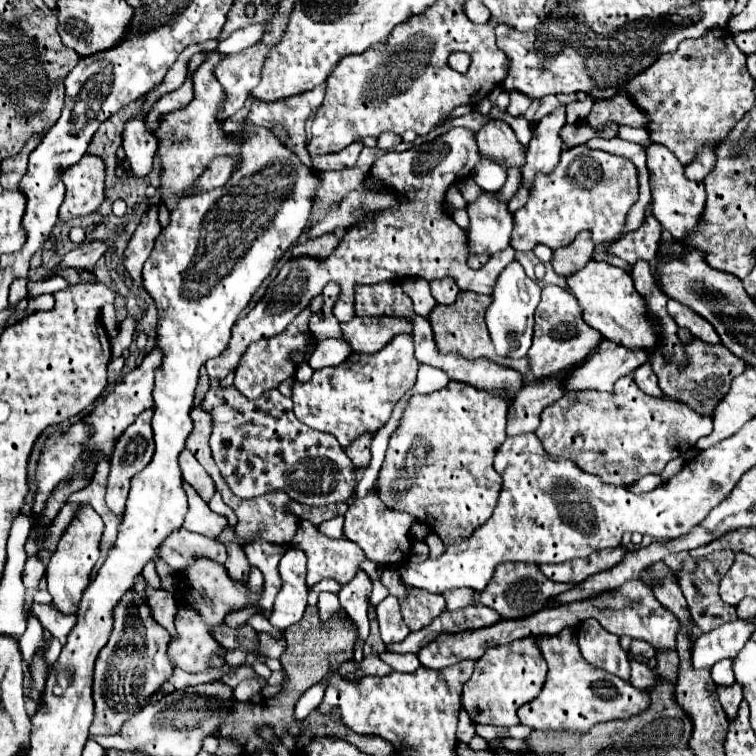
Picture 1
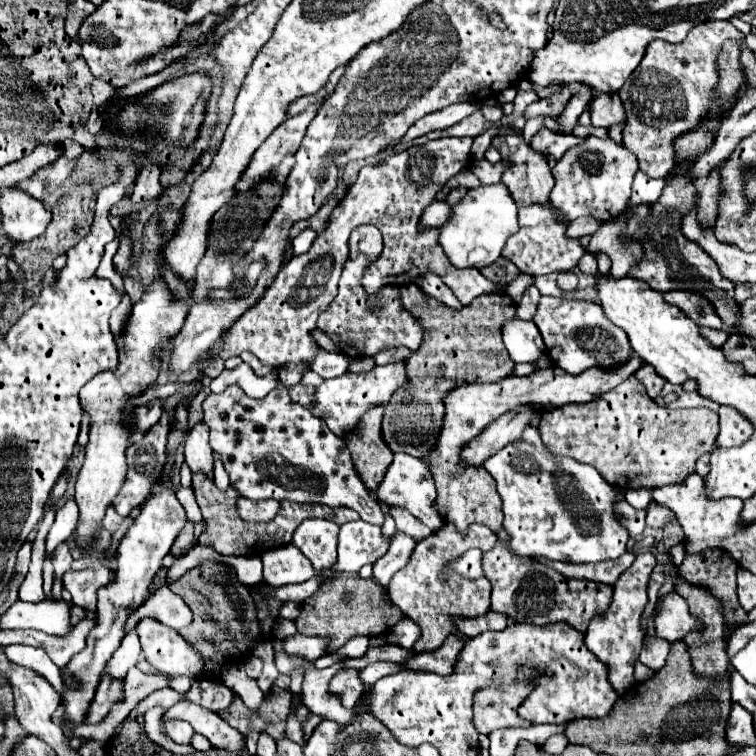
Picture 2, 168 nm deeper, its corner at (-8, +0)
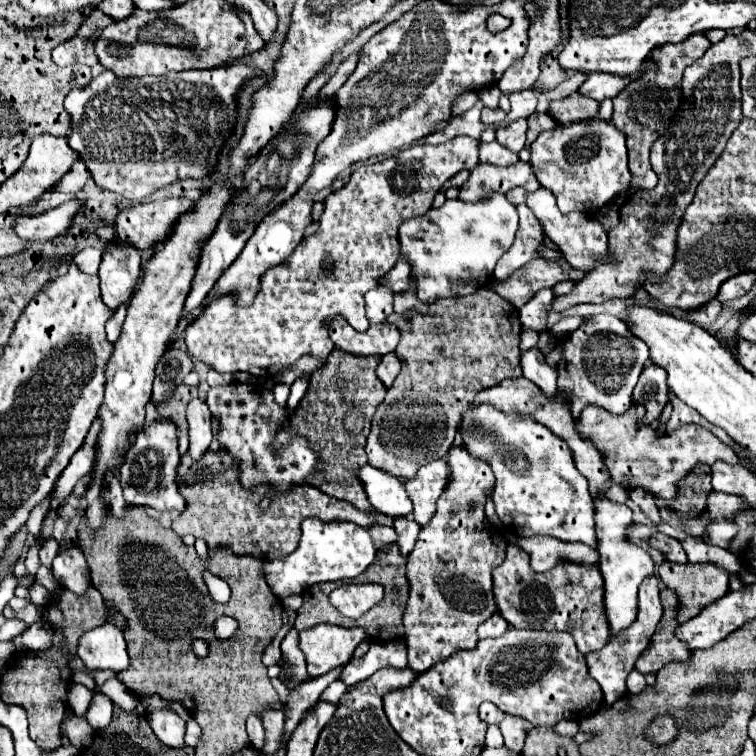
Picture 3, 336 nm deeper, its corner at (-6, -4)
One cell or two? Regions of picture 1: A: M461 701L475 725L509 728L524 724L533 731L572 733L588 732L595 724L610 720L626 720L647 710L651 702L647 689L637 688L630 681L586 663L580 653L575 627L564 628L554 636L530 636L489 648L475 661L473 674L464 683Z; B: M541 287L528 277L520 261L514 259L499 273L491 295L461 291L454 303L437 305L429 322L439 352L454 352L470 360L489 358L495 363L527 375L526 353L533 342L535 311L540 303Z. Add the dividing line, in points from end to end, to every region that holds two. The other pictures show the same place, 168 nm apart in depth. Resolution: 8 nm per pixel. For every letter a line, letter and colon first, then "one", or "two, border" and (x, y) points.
A: two, border (537, 637), (541, 655), (547, 665), (547, 673), (539, 694), (516, 712), (520, 723)
B: two, border (491, 295), (484, 320), (494, 352), (505, 358), (524, 357)

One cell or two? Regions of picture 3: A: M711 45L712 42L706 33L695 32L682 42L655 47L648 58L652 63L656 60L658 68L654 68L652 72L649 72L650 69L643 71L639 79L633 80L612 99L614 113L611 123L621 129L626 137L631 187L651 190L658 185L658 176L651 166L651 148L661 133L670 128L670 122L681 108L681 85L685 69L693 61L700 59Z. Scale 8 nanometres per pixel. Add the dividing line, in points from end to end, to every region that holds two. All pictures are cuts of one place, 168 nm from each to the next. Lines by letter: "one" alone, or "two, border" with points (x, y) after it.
A: one

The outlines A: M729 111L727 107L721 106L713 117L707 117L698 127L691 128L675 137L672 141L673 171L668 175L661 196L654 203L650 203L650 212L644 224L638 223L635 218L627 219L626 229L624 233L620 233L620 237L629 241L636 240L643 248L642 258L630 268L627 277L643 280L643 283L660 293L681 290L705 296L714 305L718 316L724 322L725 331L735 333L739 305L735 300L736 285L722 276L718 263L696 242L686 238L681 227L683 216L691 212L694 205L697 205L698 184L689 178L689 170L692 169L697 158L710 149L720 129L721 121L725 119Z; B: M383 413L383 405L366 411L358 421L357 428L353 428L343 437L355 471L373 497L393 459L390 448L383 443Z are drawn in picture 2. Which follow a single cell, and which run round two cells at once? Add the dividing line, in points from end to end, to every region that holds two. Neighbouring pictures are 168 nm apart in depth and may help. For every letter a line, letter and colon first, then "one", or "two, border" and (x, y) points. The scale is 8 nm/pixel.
A: one
B: one

